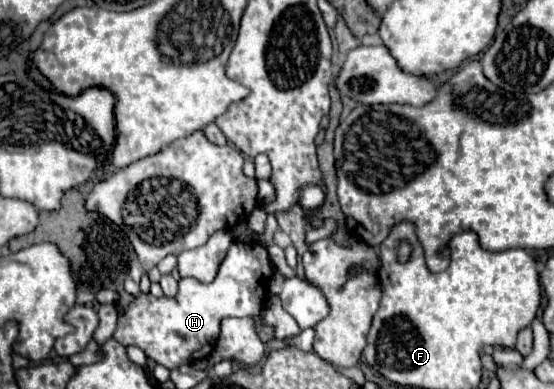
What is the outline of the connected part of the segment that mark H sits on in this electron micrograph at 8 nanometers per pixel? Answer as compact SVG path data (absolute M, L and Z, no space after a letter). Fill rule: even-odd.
M234 241L212 283L204 285L200 281L182 277L178 281L176 297L158 299L150 293L140 293L122 313L118 309L118 329L114 331L114 339L118 343L122 339L124 347L140 347L148 359L164 365L166 369L190 365L196 359L206 359L216 345L220 321L224 317L256 317L260 339L270 341L274 335L270 327L262 325L262 309L266 299L266 285L272 273L274 267L266 247L260 243ZM186 281L190 283L186 285Z

